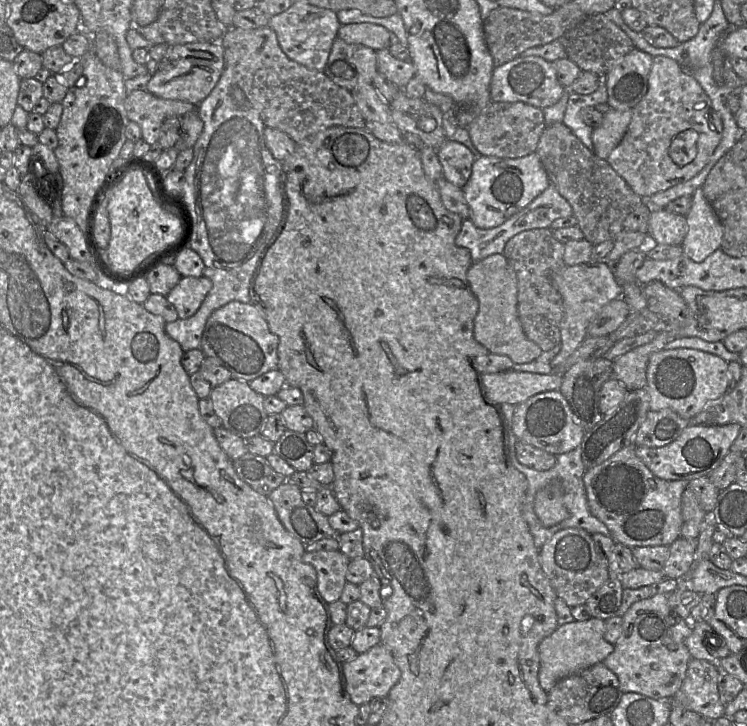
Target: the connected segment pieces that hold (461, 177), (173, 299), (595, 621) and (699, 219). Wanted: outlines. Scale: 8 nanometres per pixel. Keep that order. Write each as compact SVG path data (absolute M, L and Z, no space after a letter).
M446 139L437 150L442 165L443 178L456 187L463 188L471 174L476 156L456 139Z
M205 276L182 277L177 285L166 295L166 299L175 307L179 318L193 316L212 288L212 281Z
M591 617L558 625L539 645L539 684L548 693L559 680L603 662L613 650L614 645L605 640L605 620Z
M698 188L691 197L692 206L685 216L688 231L681 246L685 256L695 262L702 262L720 249L723 227L702 188Z

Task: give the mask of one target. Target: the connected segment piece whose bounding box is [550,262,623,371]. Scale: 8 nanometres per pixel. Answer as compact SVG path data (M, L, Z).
M608 262L566 265L553 276L553 284L562 297L564 307L560 324L560 351L550 364L553 371L560 367L587 337L590 323L602 308L612 300L622 297L622 284L616 278L613 266Z

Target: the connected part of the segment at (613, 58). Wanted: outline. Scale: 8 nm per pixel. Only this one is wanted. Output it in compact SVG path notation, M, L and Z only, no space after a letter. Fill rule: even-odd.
M605 14L584 17L573 25L562 38L566 57L581 71L604 77L615 64L632 51L635 46L629 36Z

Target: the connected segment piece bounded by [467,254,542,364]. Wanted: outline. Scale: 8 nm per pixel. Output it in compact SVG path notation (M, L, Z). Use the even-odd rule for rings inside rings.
M493 254L471 264L467 281L478 300L478 311L474 318L474 339L489 353L505 355L514 364L535 360L541 353L540 347L529 340L519 321L517 312L517 277L504 255Z

